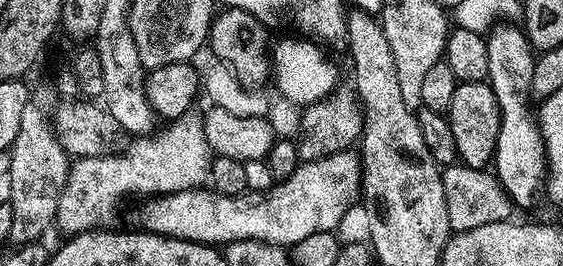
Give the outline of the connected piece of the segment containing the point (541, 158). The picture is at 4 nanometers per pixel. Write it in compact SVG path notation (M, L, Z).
M497 22L489 29L485 36L487 42L487 70L489 71L488 83L495 90L495 98L499 102L501 111L501 125L499 126L499 142L493 155L491 164L495 169L495 175L511 196L514 205L529 206L535 198L535 192L539 192L547 172L545 158L545 143L541 137L540 127L529 116L529 100L531 101L534 82L534 62L536 53L524 31L513 22Z

